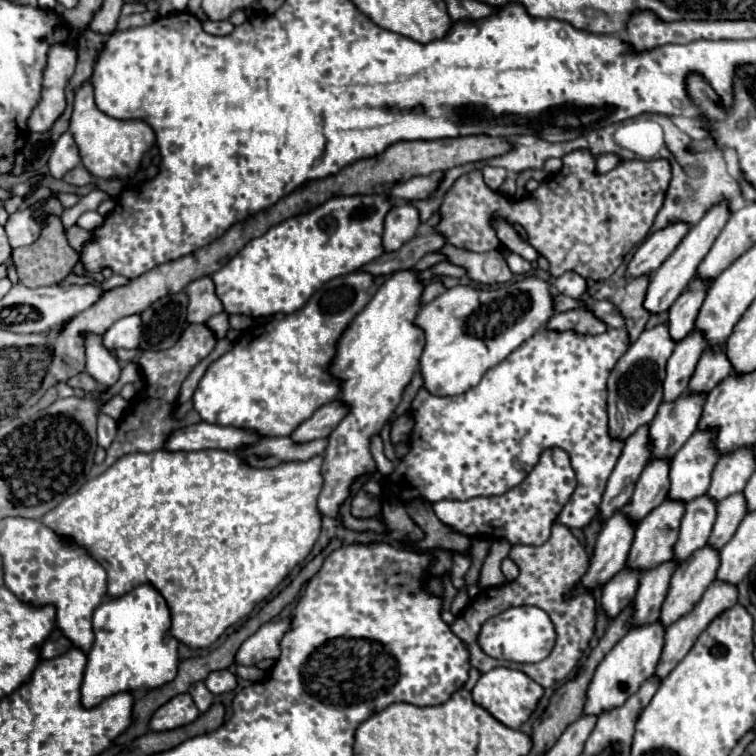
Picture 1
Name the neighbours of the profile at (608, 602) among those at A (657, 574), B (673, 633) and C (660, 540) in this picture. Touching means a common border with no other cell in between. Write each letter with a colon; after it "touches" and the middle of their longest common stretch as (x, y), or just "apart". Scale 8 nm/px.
A: touches (637, 587)
B: apart
C: touches (634, 568)

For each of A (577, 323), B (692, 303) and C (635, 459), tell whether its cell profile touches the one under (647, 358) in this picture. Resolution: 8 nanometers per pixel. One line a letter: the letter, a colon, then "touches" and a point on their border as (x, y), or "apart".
A: apart
B: touches (669, 332)
C: touches (636, 431)

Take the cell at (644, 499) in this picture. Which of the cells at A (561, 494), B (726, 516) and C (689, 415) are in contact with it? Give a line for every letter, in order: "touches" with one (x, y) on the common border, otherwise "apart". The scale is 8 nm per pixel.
A: apart
B: apart
C: touches (661, 457)

